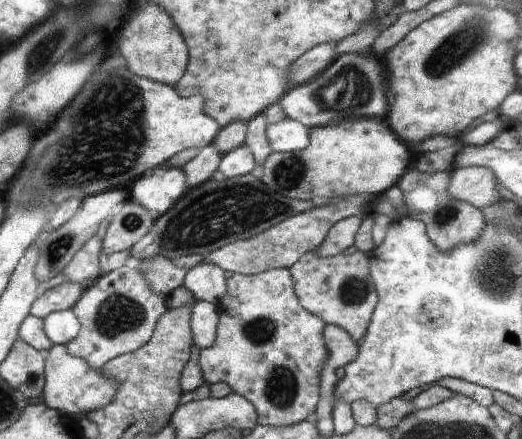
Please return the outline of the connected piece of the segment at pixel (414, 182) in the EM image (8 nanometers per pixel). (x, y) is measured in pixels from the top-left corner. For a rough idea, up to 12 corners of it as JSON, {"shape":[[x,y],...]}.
{"shape":[[412,167],[399,183],[408,215],[441,252],[475,244],[481,210],[451,198],[452,172]]}

